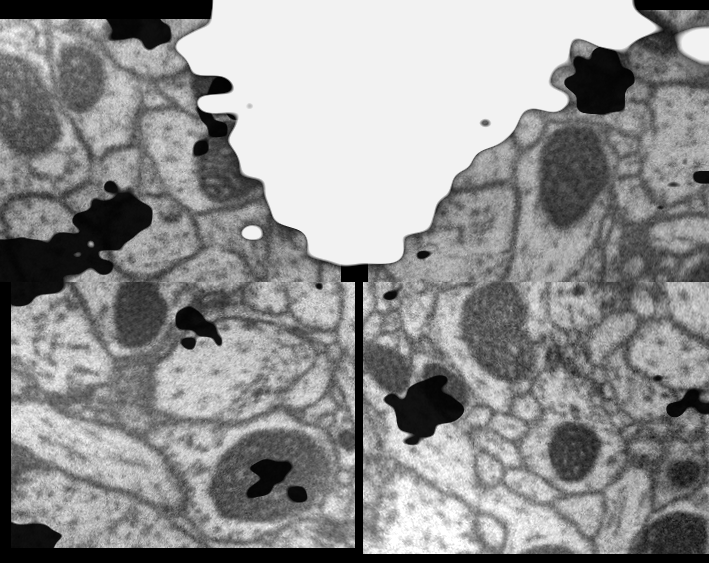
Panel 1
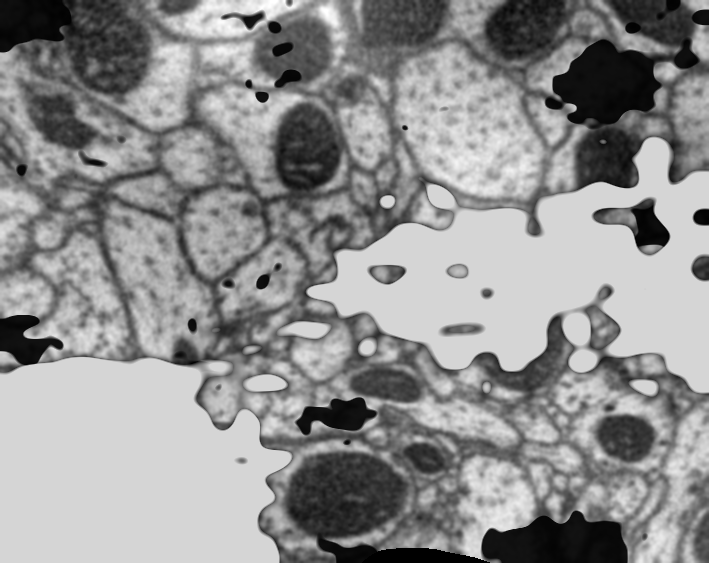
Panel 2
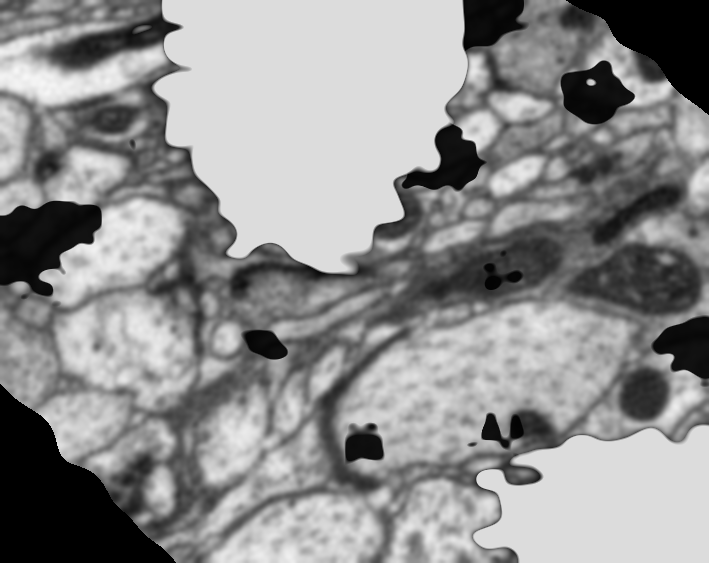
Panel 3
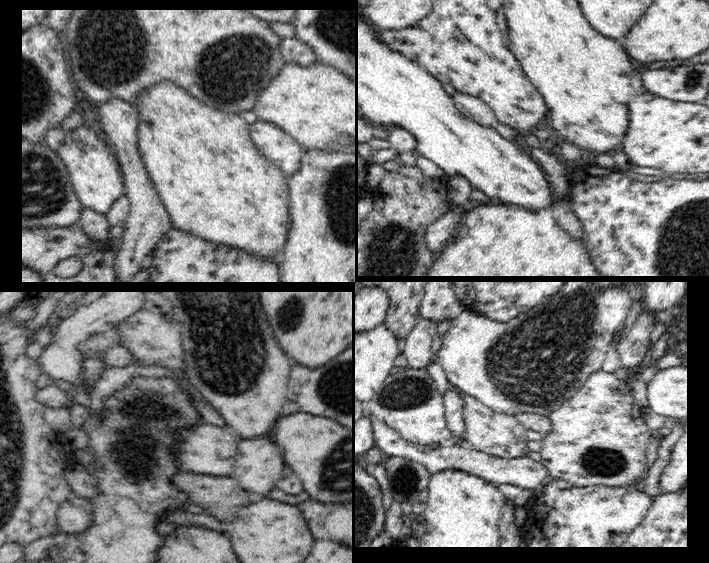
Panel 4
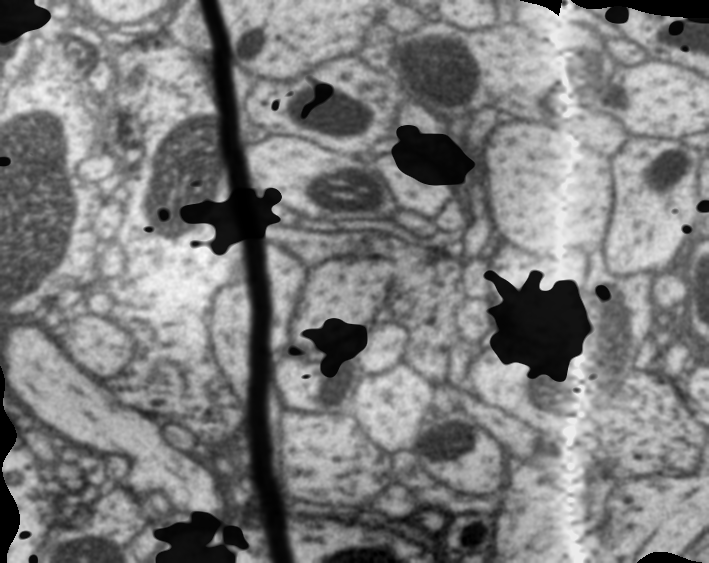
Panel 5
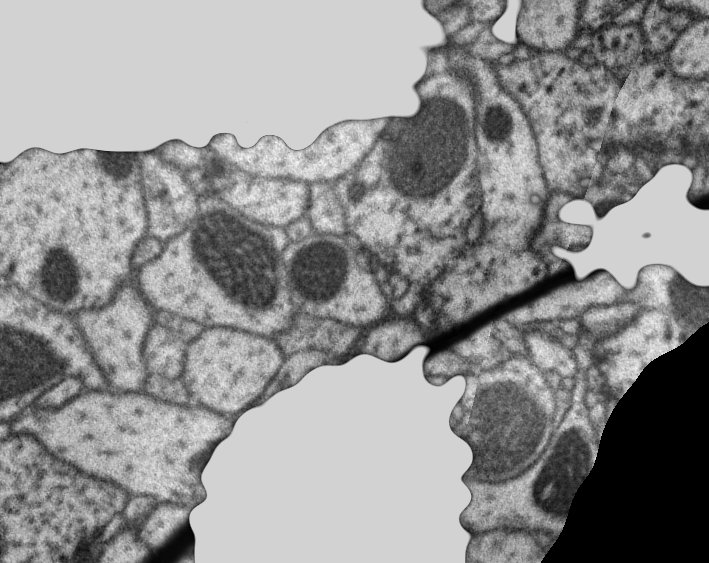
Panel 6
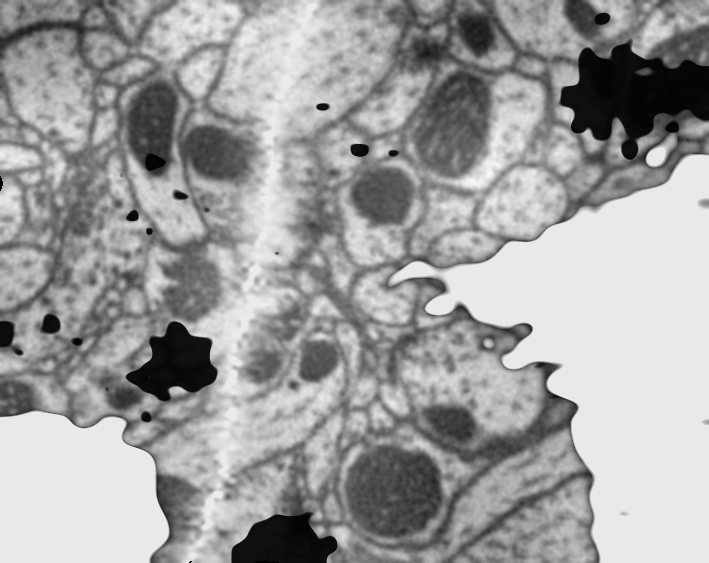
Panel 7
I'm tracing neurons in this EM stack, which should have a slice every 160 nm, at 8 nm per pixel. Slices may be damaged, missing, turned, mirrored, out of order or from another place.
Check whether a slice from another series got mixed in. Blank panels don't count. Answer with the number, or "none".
3

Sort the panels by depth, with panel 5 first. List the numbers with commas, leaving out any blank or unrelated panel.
5, 4, 2, 1, 7, 6

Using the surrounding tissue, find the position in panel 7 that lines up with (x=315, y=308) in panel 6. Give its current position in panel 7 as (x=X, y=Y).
(x=413, y=213)

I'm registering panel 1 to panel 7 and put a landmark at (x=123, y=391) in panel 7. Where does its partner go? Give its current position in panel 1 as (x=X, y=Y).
(x=567, y=451)

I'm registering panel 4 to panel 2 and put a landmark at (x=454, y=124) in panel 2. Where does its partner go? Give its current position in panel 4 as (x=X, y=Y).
(x=189, y=159)

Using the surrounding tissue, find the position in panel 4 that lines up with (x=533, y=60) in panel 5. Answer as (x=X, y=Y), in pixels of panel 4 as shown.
(x=183, y=30)

